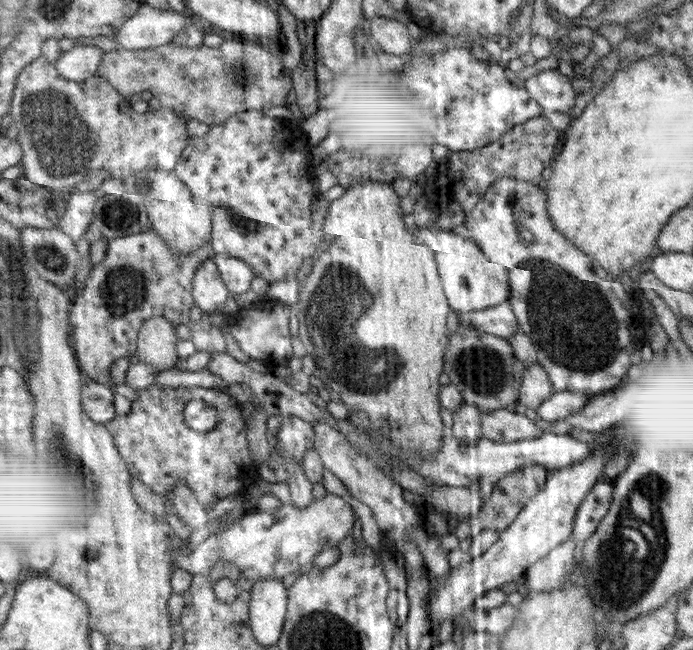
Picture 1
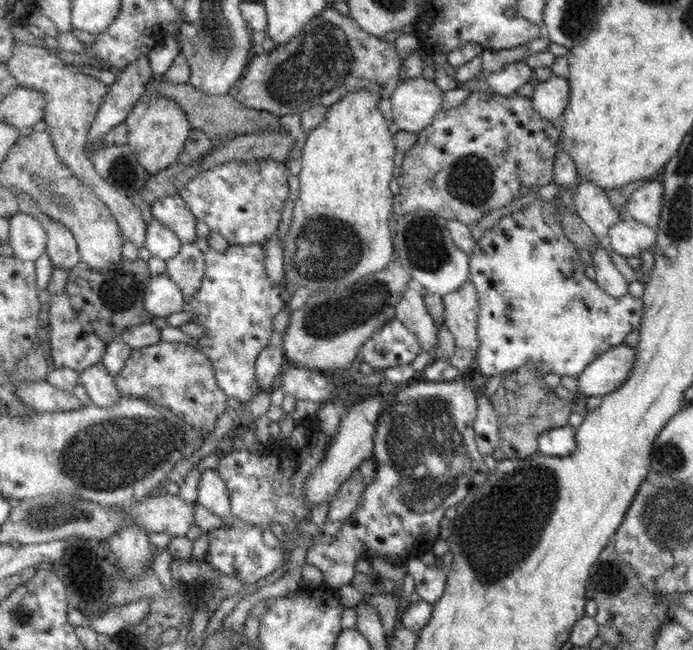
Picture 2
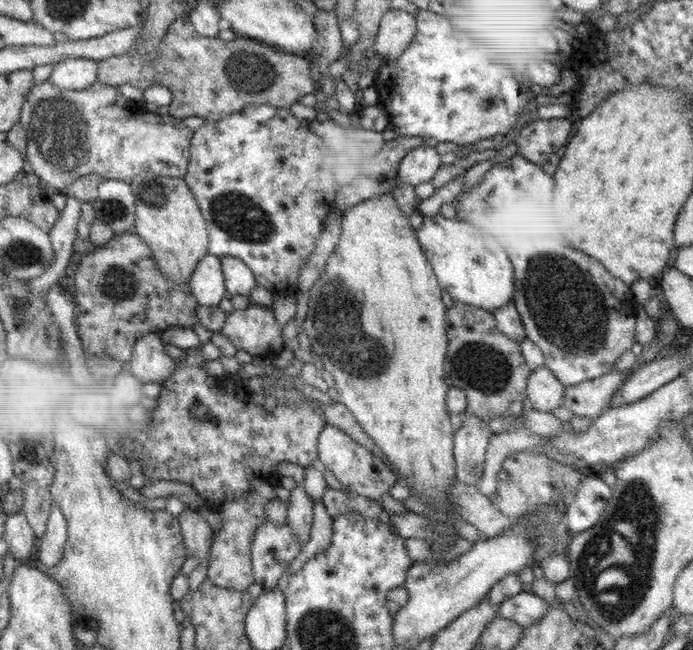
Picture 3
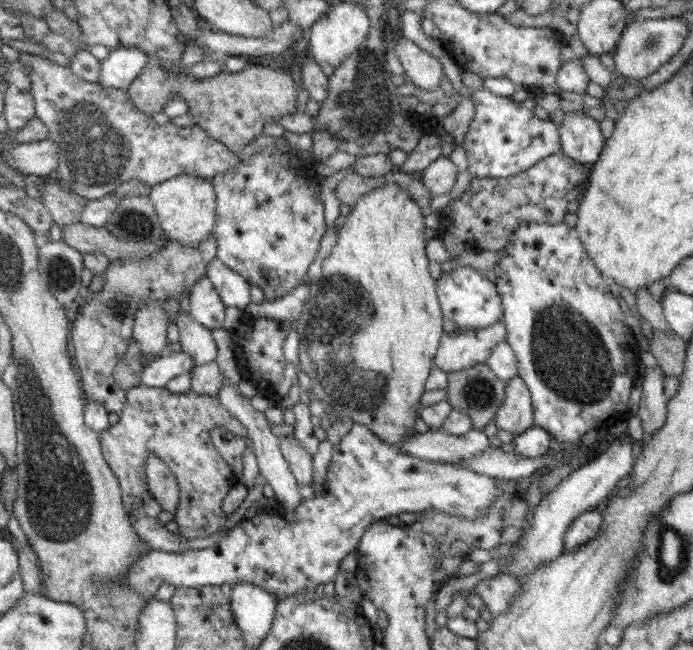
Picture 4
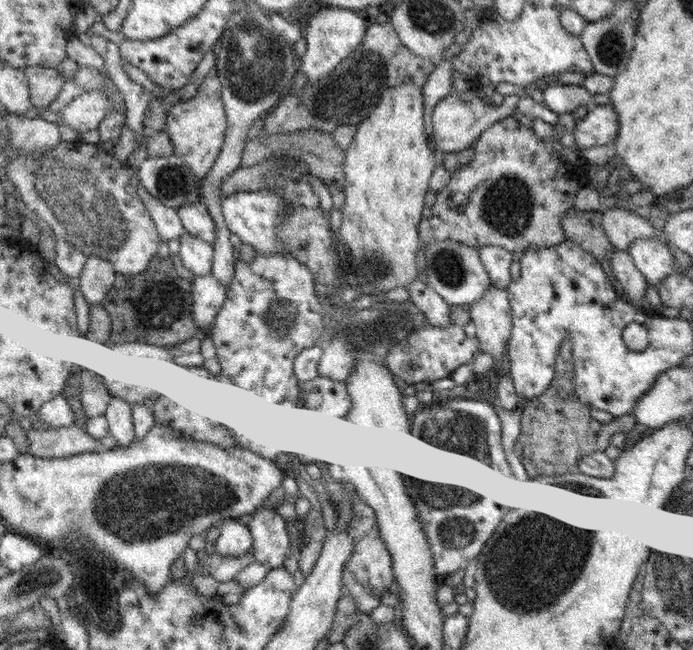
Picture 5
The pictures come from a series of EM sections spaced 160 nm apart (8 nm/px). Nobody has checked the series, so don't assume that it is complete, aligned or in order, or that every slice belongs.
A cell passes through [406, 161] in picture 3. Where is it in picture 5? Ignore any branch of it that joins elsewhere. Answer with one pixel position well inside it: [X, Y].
[458, 121]

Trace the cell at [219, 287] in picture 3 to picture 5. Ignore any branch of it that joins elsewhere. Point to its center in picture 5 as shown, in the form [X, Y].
[196, 256]

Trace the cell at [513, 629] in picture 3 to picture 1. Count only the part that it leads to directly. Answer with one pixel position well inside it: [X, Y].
[478, 648]

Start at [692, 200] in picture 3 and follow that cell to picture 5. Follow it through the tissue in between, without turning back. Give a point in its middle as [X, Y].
[686, 229]

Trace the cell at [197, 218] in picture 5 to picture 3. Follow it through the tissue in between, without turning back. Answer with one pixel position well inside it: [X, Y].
[239, 280]

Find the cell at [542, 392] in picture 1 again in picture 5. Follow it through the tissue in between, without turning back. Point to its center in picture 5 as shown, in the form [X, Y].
[490, 314]

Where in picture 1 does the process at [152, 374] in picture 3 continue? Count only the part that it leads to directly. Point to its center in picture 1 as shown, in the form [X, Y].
[156, 344]

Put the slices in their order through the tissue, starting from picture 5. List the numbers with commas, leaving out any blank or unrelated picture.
5, 2, 4, 1, 3

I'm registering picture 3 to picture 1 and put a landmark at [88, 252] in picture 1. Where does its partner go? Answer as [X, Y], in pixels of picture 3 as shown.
[84, 251]

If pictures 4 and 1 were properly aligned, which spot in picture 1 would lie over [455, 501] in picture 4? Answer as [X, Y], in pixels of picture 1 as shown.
[466, 474]

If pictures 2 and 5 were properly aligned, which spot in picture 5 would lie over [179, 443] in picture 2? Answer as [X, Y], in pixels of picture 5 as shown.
[203, 496]

